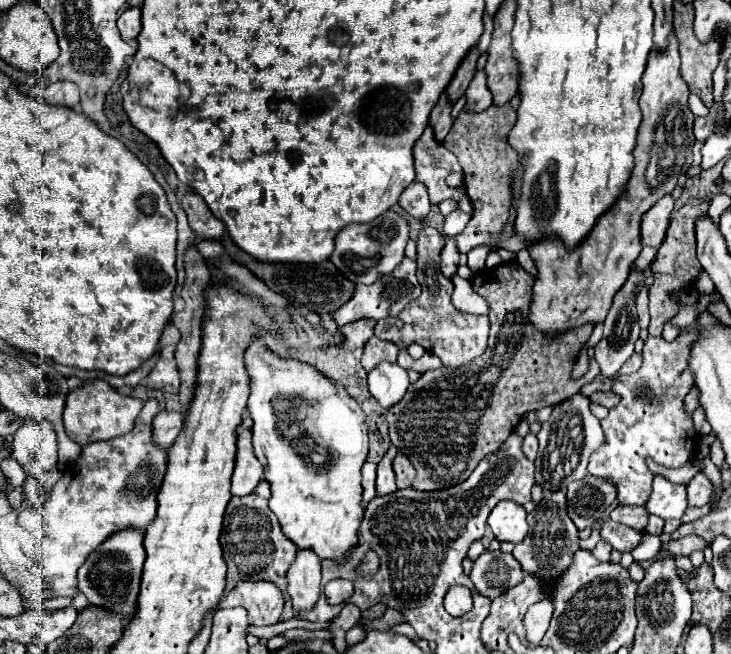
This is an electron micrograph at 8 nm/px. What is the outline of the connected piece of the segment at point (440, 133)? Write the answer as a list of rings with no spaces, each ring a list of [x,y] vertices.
[[[443,92],[443,96],[439,98],[439,102],[437,102],[437,106],[433,108],[433,112],[431,112],[431,126],[433,126],[433,130],[435,130],[435,138],[439,140],[439,142],[443,142],[443,138],[449,134],[449,128],[451,128],[451,124],[453,124],[453,120],[451,120],[451,110],[453,110],[453,102],[449,102],[449,98],[445,96],[445,92]]]

